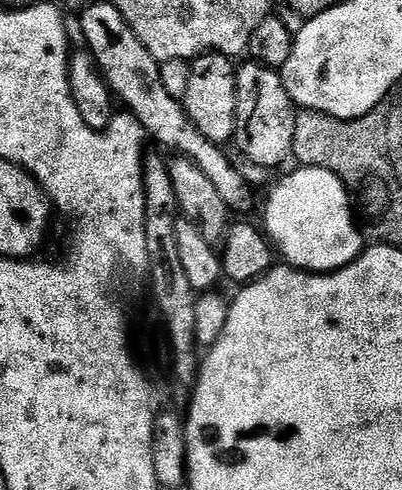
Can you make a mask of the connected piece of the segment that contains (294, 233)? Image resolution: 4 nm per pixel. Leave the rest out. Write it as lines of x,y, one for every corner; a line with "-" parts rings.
312,166
295,168
288,178
279,178
266,193
261,226
286,265
296,270
329,274
347,266
363,253
364,235
357,222
355,227
351,219
352,199
347,187
333,176
333,172

